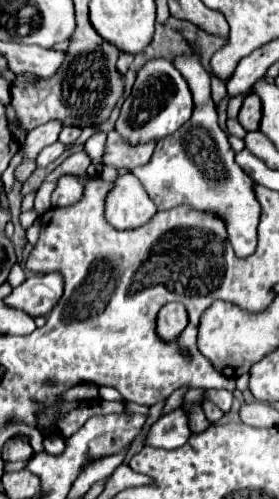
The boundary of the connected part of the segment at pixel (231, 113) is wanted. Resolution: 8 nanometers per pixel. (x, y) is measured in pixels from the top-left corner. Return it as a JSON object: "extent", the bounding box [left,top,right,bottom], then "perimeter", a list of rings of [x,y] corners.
{"extent":[227,88,252,118],"perimeter":[[[252,88],[247,94],[229,98],[227,107],[227,116],[229,116],[229,118],[237,118],[237,114],[239,114],[244,98],[250,93],[252,93]]]}

